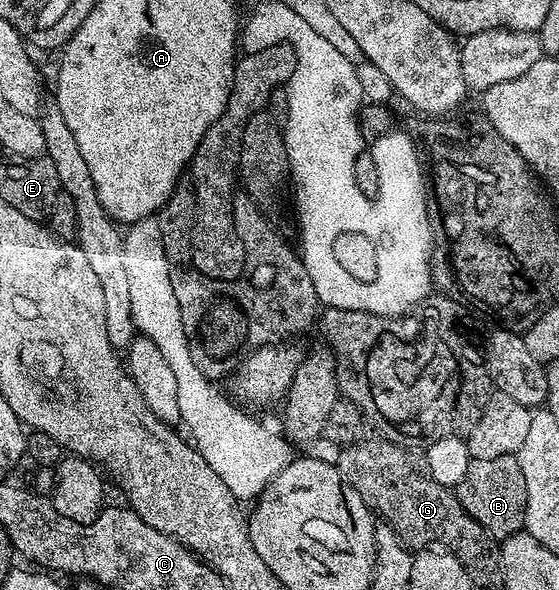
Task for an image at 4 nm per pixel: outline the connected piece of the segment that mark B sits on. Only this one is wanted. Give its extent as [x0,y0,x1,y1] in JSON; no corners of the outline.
[455,455,527,541]

